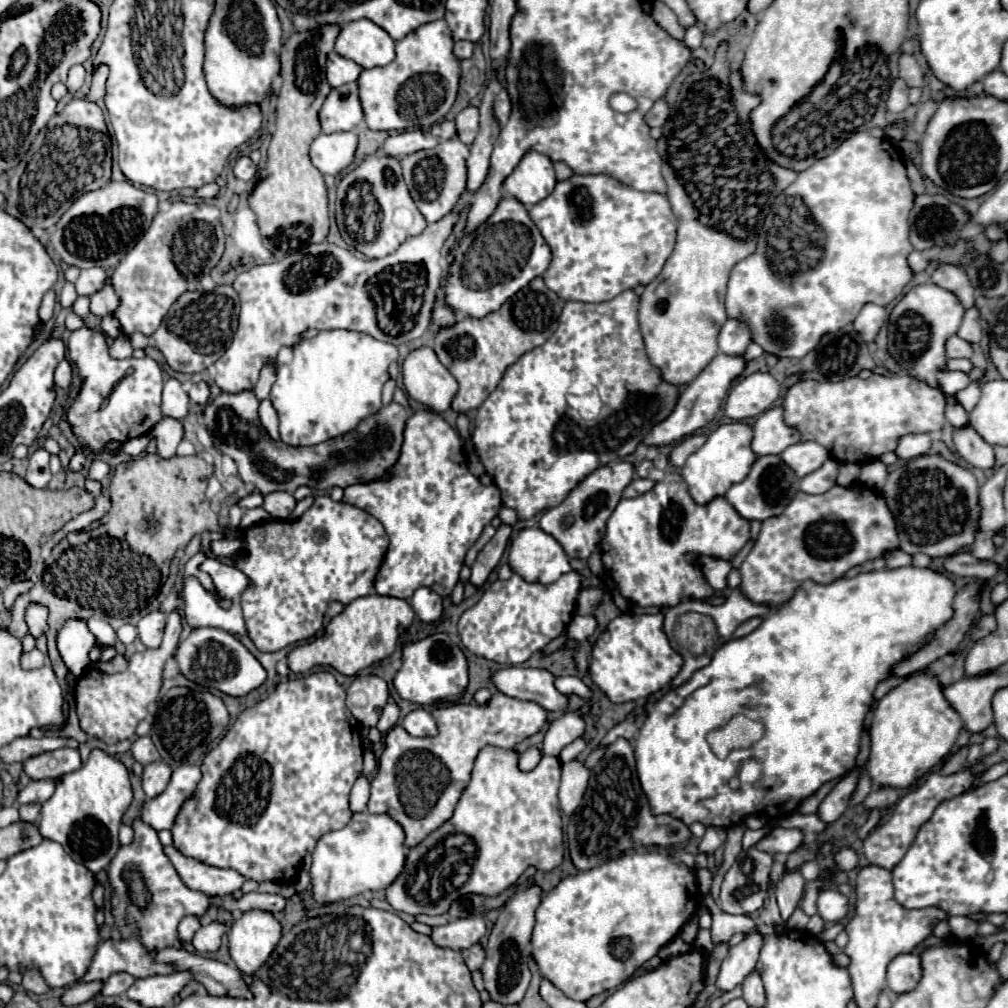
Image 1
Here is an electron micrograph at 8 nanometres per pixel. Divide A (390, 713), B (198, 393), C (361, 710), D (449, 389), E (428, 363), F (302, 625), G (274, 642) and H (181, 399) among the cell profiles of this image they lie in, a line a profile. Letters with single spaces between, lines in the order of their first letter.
A
B
C
D E
F G
H

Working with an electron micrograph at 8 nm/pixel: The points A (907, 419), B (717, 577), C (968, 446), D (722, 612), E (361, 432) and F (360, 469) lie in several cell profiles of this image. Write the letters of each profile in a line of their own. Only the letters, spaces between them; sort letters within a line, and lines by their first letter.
A
B
C
D
E F

